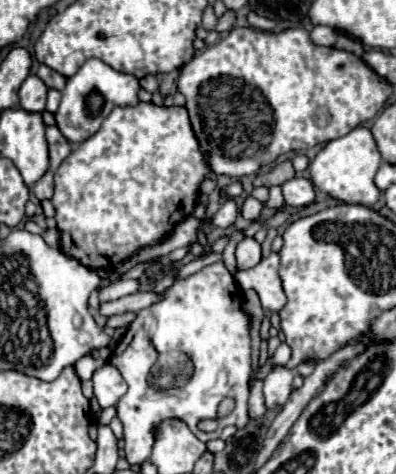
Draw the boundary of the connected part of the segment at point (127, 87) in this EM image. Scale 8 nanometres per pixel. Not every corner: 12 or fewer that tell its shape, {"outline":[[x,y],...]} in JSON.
{"outline":[[98,59],[68,79],[56,125],[68,143],[98,133],[140,83]]}

